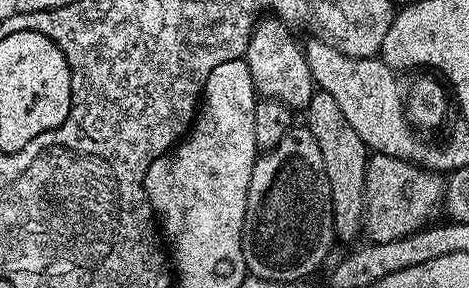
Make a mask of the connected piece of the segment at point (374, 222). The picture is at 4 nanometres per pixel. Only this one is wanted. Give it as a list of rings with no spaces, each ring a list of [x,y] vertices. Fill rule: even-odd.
[[[373,154],[366,169],[366,197],[364,221],[366,235],[373,243],[401,239],[425,226],[428,214],[441,206],[445,180],[435,171],[428,171],[417,163],[395,159],[389,155]]]

